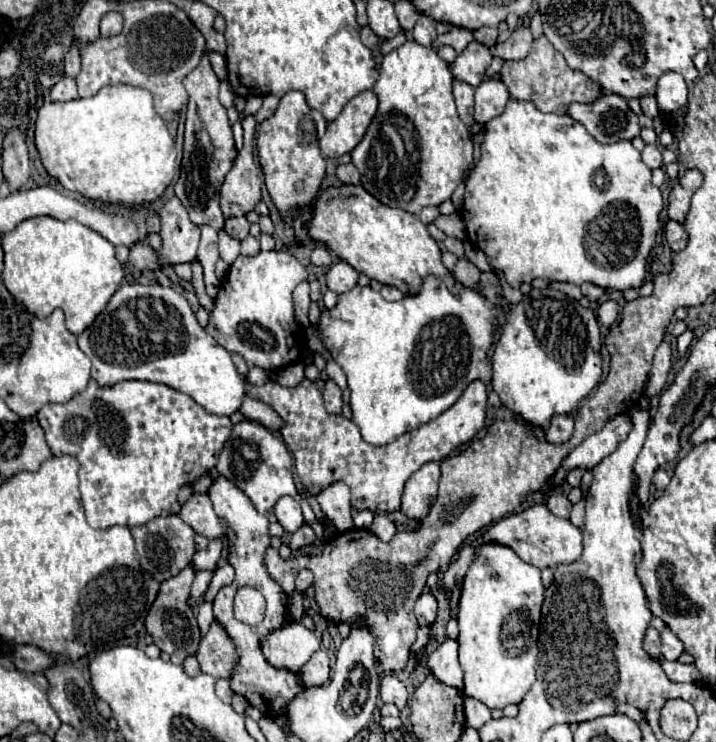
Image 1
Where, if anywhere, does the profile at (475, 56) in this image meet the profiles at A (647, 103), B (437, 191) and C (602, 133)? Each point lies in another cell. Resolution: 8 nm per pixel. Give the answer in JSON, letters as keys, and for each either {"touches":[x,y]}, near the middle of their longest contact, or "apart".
{"A":"apart","B":{"touches":[450,71]},"C":"apart"}

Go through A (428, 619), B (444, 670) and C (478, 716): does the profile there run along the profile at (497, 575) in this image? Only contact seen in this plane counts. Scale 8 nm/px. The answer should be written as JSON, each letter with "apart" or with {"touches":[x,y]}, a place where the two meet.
{"A":"apart","B":{"touches":[460,665]},"C":{"touches":[478,701]}}

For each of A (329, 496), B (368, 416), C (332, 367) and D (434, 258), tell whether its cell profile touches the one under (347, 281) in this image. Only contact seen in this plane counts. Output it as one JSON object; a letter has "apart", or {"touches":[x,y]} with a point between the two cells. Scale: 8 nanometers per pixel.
{"A":"apart","B":{"touches":[347,291]},"C":"apart","D":{"touches":[349,264]}}

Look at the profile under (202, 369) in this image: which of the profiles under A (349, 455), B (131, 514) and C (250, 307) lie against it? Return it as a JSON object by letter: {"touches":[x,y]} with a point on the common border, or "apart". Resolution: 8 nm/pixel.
{"A":{"touches":[244,387]},"B":{"touches":[163,384]},"C":{"touches":[216,343]}}

